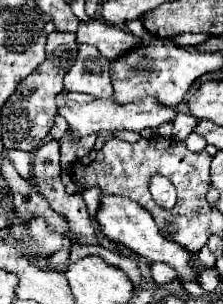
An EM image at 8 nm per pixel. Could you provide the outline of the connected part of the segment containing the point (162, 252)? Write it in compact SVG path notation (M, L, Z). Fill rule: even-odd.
M102 197L100 199L100 209L98 209L96 217L98 217L98 223L102 225L102 231L104 231L104 235L108 239L126 245L128 249L132 249L134 253L146 257L148 261L166 263L168 267L172 267L178 273L178 279L182 283L184 281L198 281L200 271L190 265L192 253L186 251L182 245L178 245L178 243L168 241L166 237L162 237L158 233L156 223L150 217L150 213L144 207L140 207L138 203L134 203L134 201L126 199L126 197Z

